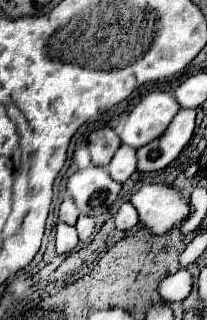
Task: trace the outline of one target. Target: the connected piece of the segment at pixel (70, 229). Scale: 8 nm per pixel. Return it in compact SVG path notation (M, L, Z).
M59 222L55 228L55 238L57 238L57 254L67 254L77 246L77 230L75 226Z

